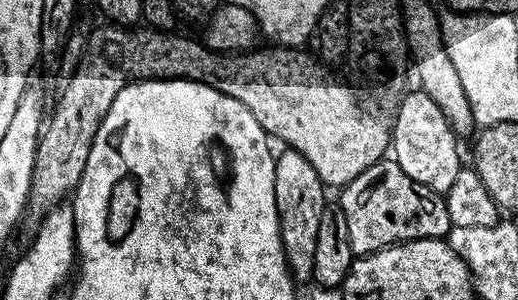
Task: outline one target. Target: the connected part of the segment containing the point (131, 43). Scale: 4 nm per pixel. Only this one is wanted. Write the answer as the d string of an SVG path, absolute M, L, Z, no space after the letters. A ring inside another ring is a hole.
M104 22L104 27L95 27L86 32L84 52L81 53L80 64L77 65L67 86L58 92L59 100L55 103L55 112L50 112L39 137L37 153L33 161L33 177L31 178L31 196L27 199L27 211L42 217L58 206L65 195L70 196L79 183L81 173L85 169L85 161L89 159L89 149L93 145L93 137L109 111L109 105L117 93L127 84L140 79L188 79L194 83L204 83L245 105L253 117L257 117L257 125L266 131L268 136L277 138L290 150L301 153L313 169L317 169L317 177L328 188L342 189L349 181L353 181L369 165L378 163L388 154L391 132L388 124L383 124L375 115L363 111L361 104L355 100L352 88L346 82L338 83L330 75L328 68L314 54L306 55L306 50L282 45L260 46L242 53L224 53L207 47L206 42L190 39L187 35L170 31L154 31L152 27L139 25L132 29L127 25L116 25Z

